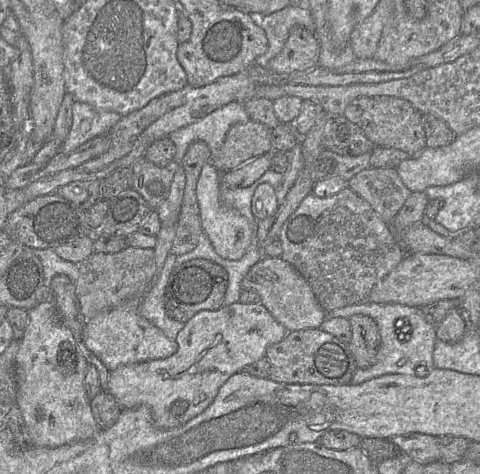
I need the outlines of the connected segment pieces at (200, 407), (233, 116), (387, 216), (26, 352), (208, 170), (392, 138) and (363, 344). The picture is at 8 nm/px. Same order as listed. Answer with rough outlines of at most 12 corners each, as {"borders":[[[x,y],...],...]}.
{"borders":[[[261,303],[199,311],[164,359],[110,371],[160,429],[201,414],[287,332]],[[232,101],[168,136],[181,164],[189,146],[204,141],[213,155],[228,130],[249,119]],[[369,167],[347,187],[387,224],[412,193],[395,168]],[[54,302],[28,310],[17,406],[32,446],[94,438],[90,365]],[[203,165],[196,186],[202,231],[216,253],[241,259],[257,231],[221,199],[221,173]],[[395,96],[370,97],[359,123],[375,145],[414,156],[422,113]],[[365,315],[348,319],[347,344],[357,368],[376,362],[380,335]]]}

